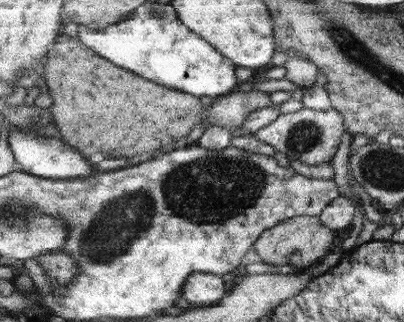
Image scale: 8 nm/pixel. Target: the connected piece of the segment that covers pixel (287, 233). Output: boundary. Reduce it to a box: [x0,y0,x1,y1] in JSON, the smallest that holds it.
[253,217,336,269]

